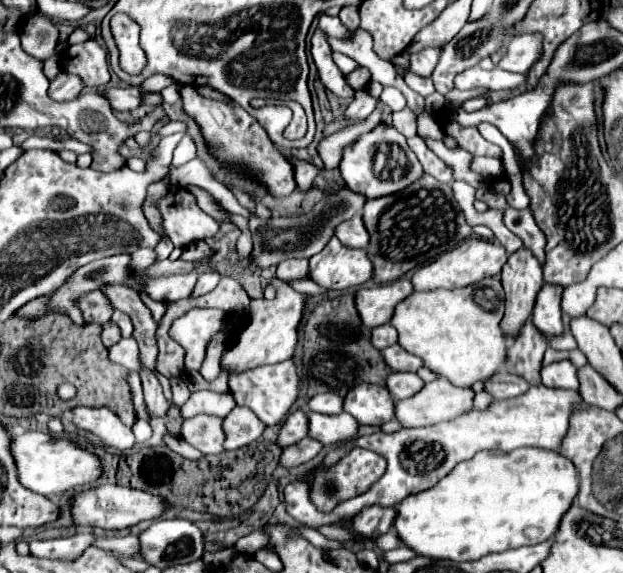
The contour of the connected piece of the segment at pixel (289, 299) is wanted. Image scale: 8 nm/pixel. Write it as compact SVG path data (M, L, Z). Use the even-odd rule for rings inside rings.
M271 280L269 286L275 288L277 298L275 300L253 300L249 308L251 322L247 328L225 348L221 366L225 368L235 368L237 372L265 366L265 364L277 364L281 360L287 360L295 354L297 348L297 328L301 324L303 312L305 312L305 302L307 294L295 292L291 286L287 286L281 280Z

